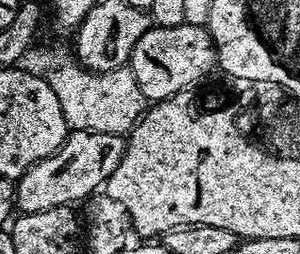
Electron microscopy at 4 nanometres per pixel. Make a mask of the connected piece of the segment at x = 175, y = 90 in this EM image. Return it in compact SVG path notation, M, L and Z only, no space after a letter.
M186 23L173 27L152 24L145 35L137 39L137 47L133 47L129 62L133 79L137 79L137 87L141 87L141 95L151 103L177 95L182 89L196 88L204 79L210 78L207 76L216 65L215 44L206 24Z

